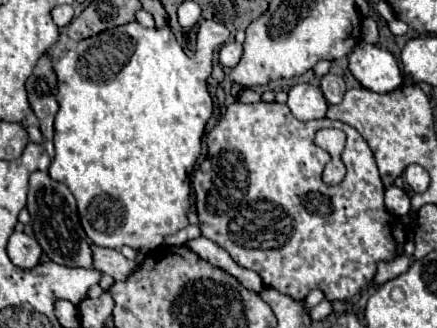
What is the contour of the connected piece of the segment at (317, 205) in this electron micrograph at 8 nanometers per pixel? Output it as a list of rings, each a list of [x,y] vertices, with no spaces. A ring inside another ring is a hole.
[[[233,102],[231,106],[227,106],[227,110],[225,110],[223,118],[217,122],[217,126],[207,134],[207,150],[209,152],[207,152],[205,162],[191,176],[193,190],[195,190],[195,206],[197,206],[201,234],[207,236],[209,240],[217,242],[221,248],[225,248],[239,266],[255,270],[263,278],[265,286],[271,286],[271,288],[275,288],[275,290],[279,290],[283,294],[289,294],[295,300],[303,300],[315,288],[323,290],[327,294],[327,300],[331,300],[331,302],[335,302],[335,300],[349,300],[349,298],[353,298],[357,292],[361,292],[373,280],[379,260],[393,260],[393,258],[403,254],[403,246],[405,246],[405,240],[407,240],[405,238],[405,226],[403,226],[399,216],[393,216],[393,214],[389,214],[385,210],[385,204],[383,204],[385,188],[383,188],[383,182],[379,178],[379,170],[377,170],[375,158],[373,158],[373,152],[367,146],[367,142],[363,140],[363,136],[355,128],[351,128],[349,124],[339,122],[339,120],[329,120],[329,118],[301,122],[301,120],[297,120],[291,114],[287,104],[279,104],[279,102],[255,102],[255,104]],[[319,128],[339,128],[339,130],[343,130],[347,134],[347,144],[345,144],[345,150],[341,152],[341,160],[347,166],[347,174],[335,186],[325,184],[323,178],[321,178],[323,176],[323,168],[331,160],[331,156],[313,142],[315,132]]]

